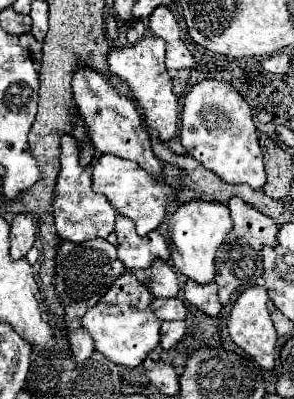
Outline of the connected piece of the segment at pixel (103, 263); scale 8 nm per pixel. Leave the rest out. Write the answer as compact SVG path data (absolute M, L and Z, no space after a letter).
M102 238L88 240L82 244L74 244L74 242L60 244L58 256L56 256L56 290L60 294L62 304L66 306L70 352L78 362L88 360L94 352L94 342L82 326L82 316L92 306L92 300L96 300L94 296L104 296L106 290L112 286L112 282L116 282L116 278L120 278L120 274L124 274L124 270L126 270L124 264L118 260L116 246L112 246L110 242L106 242Z

